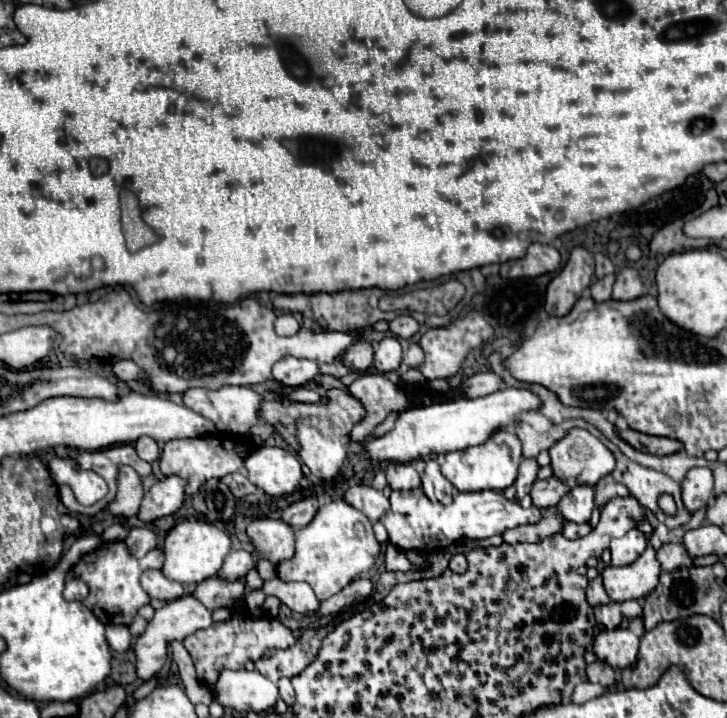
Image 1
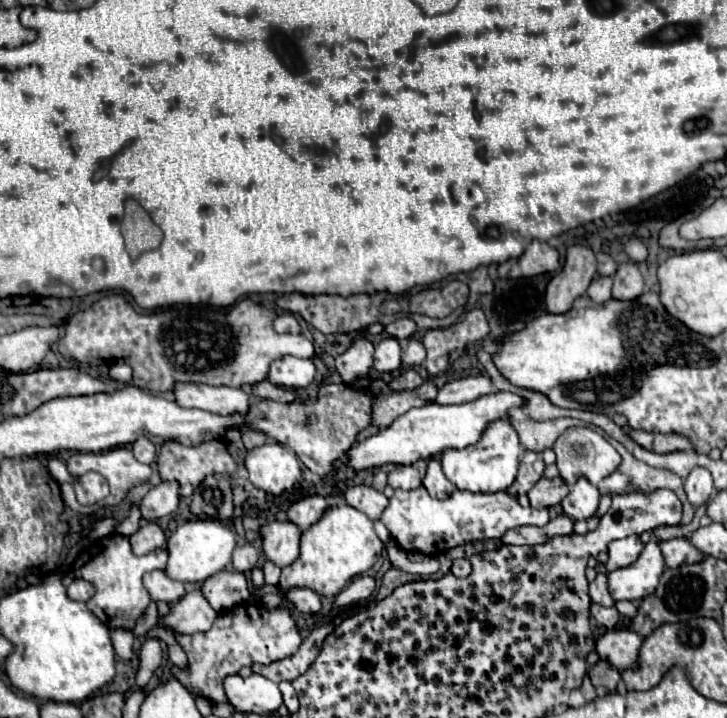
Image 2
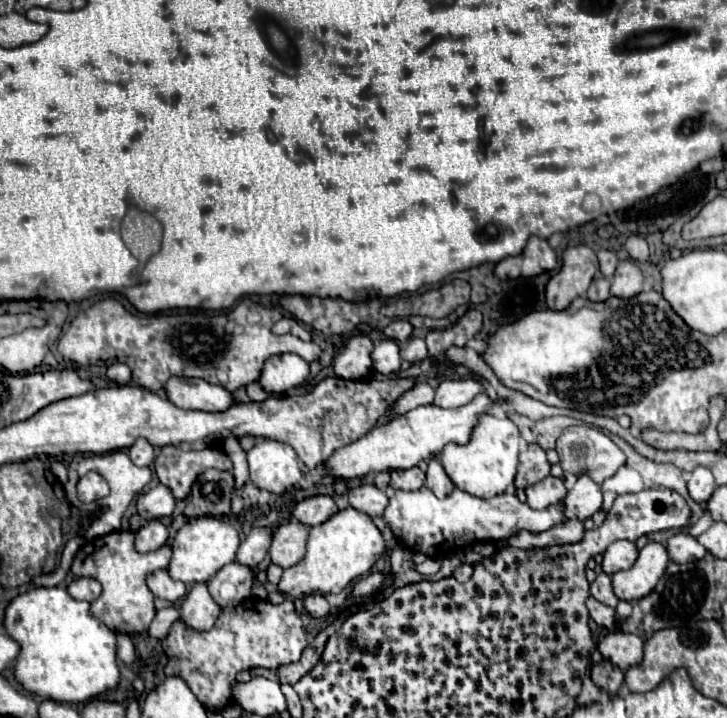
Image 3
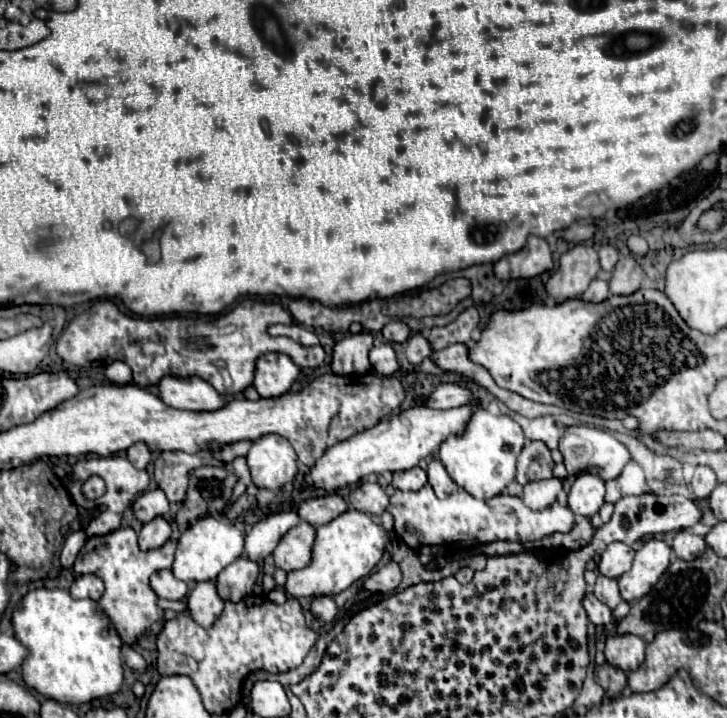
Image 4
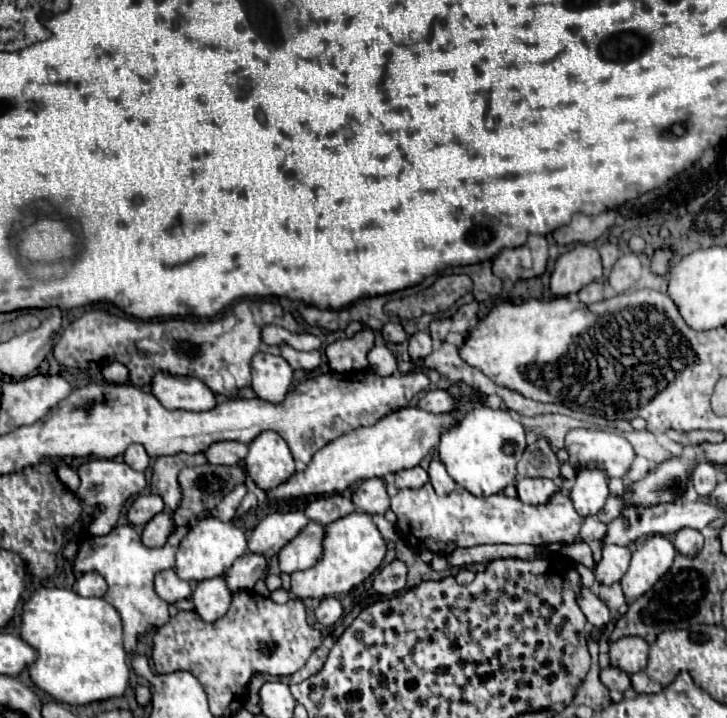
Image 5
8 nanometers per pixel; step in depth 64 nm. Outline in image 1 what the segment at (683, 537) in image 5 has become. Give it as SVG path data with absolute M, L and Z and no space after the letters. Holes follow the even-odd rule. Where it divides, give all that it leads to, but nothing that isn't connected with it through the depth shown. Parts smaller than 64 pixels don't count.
M682 542L662 544L662 548L658 550L658 560L662 564L662 570L666 570L666 572L694 564L694 558L688 554L688 550L684 548Z

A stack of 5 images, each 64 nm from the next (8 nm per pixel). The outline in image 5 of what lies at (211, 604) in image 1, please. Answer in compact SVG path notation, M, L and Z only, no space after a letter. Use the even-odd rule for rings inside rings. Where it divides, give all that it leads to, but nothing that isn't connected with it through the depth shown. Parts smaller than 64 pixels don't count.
M246 552L226 572L226 580L228 580L228 586L232 588L232 592L238 592L240 588L252 590L254 584L256 584L256 580L260 580L262 576L266 576L266 570L268 570L268 562L266 562L264 554Z

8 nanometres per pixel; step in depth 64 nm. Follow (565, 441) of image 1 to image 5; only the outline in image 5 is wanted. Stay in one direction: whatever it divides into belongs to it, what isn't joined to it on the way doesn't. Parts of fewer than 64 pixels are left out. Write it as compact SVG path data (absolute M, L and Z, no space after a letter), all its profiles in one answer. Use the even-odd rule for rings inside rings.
M572 430L566 436L564 448L574 468L604 468L610 478L626 476L636 458L632 444L608 430Z

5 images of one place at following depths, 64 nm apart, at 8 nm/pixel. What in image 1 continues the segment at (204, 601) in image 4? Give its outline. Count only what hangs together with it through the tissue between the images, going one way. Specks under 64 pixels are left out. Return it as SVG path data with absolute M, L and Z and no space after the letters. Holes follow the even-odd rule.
M192 594L188 596L182 596L178 600L172 600L168 602L164 608L156 610L152 622L148 624L144 636L140 636L136 640L136 646L134 646L134 652L136 652L136 672L138 672L138 678L142 682L148 682L166 662L166 650L168 650L168 642L170 640L182 640L198 630L206 630L212 626L212 612L198 600L194 598Z

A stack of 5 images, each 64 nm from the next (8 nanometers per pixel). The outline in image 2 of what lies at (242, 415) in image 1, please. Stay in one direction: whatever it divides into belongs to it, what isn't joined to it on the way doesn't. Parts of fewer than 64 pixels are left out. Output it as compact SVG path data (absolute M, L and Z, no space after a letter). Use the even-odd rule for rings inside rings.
M178 382L174 386L176 404L182 408L200 408L214 414L234 414L248 412L250 396L240 388L228 386L208 386L208 384L192 384Z

